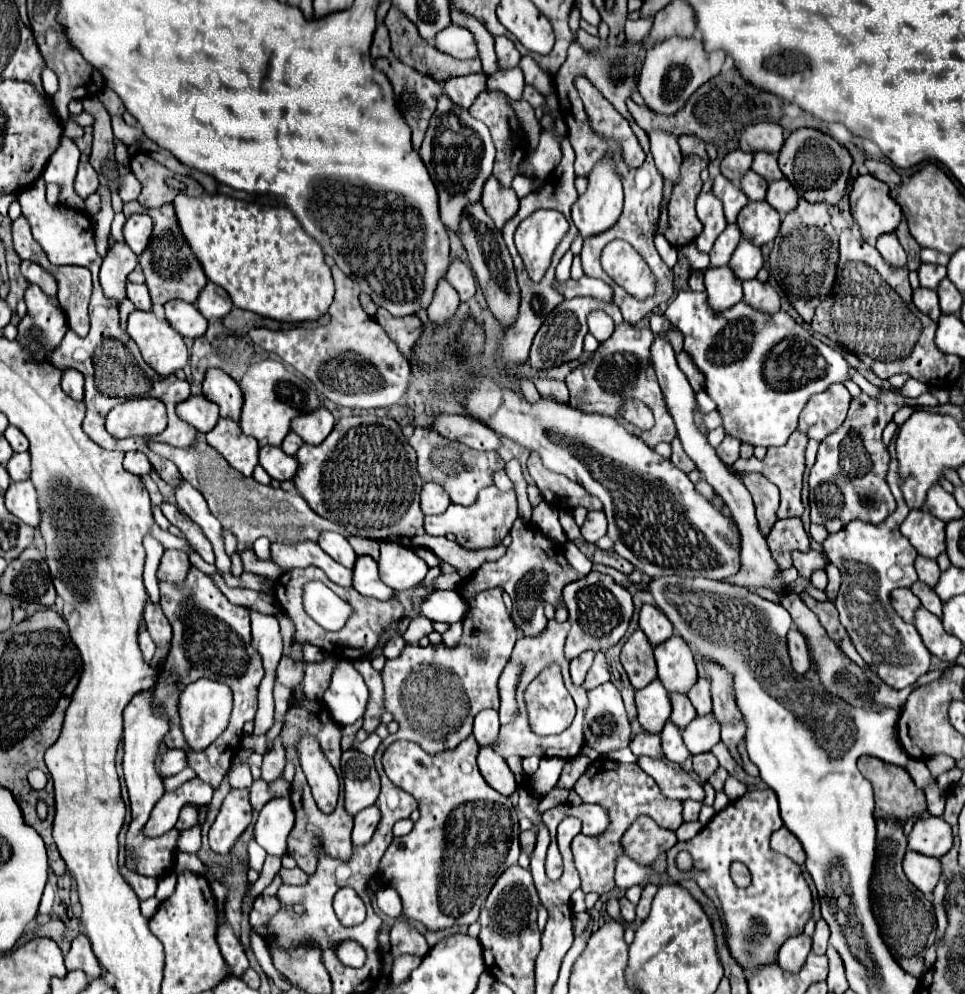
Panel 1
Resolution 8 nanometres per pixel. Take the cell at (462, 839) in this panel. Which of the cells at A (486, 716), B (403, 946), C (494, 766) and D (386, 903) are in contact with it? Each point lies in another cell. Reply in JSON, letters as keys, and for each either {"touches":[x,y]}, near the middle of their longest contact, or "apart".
{"A":{"touches":[476,739]},"B":{"touches":[408,921]},"C":{"touches":[484,777]},"D":{"touches":[397,893]}}

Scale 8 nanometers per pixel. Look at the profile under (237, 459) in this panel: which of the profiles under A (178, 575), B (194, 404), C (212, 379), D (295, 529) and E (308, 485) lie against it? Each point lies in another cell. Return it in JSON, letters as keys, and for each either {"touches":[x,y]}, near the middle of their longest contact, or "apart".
{"A":"apart","B":{"touches":[213,428]},"C":{"touches":[229,418]},"D":{"touches":[225,458]},"E":"apart"}

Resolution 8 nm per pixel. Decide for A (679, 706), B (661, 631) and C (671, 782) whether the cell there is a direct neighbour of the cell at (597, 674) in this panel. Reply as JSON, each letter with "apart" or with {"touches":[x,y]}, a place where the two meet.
{"A":"apart","B":"apart","C":"apart"}

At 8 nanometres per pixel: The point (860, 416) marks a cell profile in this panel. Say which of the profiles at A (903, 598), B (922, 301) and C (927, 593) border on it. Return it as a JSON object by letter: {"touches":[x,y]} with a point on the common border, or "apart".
{"A":"apart","B":"apart","C":"apart"}

